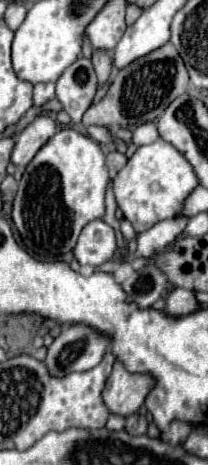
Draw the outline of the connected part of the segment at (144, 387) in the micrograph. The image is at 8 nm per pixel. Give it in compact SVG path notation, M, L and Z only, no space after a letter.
M115 362L105 390L101 392L101 398L111 414L127 418L143 406L143 400L153 388L153 384L155 380L151 376L129 374L123 364Z

